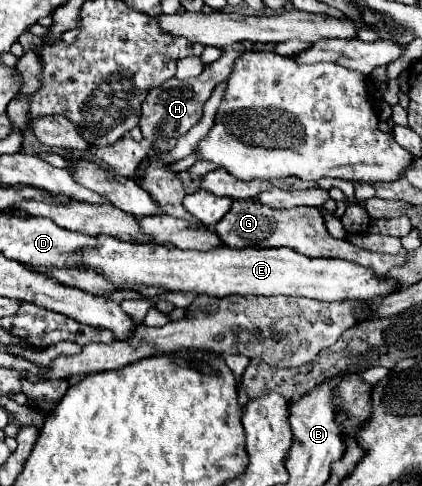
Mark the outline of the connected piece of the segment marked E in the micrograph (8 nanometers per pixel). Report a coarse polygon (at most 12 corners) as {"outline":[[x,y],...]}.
{"outline":[[97,237],[119,289],[371,301],[397,283],[281,249],[183,251]]}

